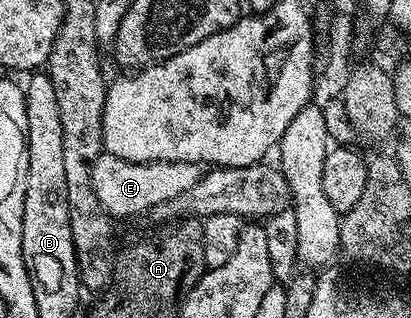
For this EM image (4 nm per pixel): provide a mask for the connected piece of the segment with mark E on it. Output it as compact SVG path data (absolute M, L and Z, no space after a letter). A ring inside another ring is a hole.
M105 151L90 166L90 178L96 199L103 210L114 219L134 217L137 213L149 214L152 207L176 199L176 195L188 191L201 180L203 174L203 170L192 161L136 163Z

